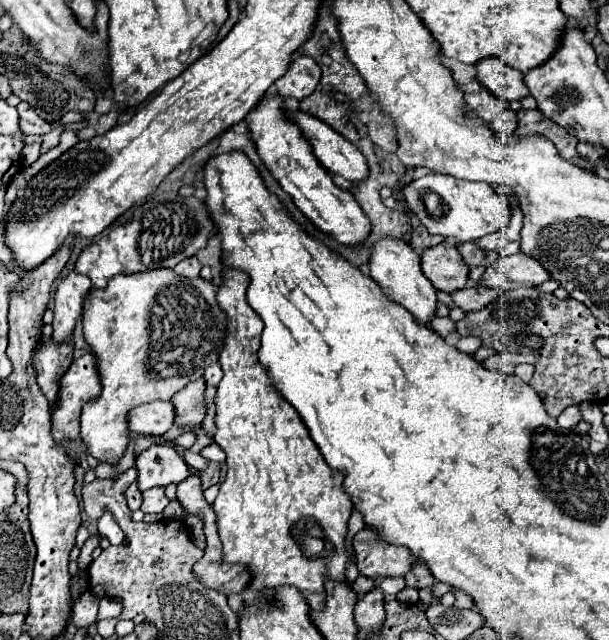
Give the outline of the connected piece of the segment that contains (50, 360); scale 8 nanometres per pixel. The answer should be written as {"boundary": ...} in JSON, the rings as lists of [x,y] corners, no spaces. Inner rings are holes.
{"boundary":[[[41,337],[37,351],[33,353],[33,369],[37,371],[37,385],[47,395],[49,403],[57,399],[57,379],[65,373],[65,367],[73,361],[71,343],[55,343]]]}

